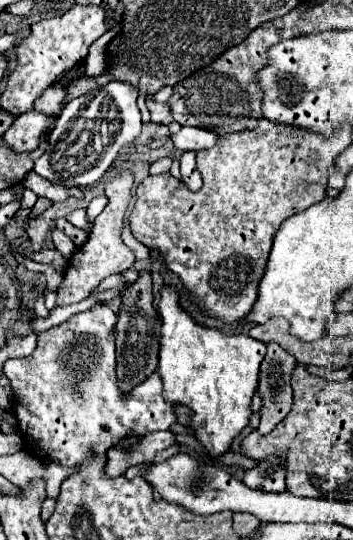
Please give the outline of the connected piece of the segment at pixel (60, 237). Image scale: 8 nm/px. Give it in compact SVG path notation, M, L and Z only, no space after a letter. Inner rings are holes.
M53 228L53 232L51 232L51 240L53 240L53 244L55 244L55 248L63 254L63 258L65 260L69 260L73 254L75 254L75 244L73 244L73 240L71 238L67 238L61 230L57 230L57 228Z

